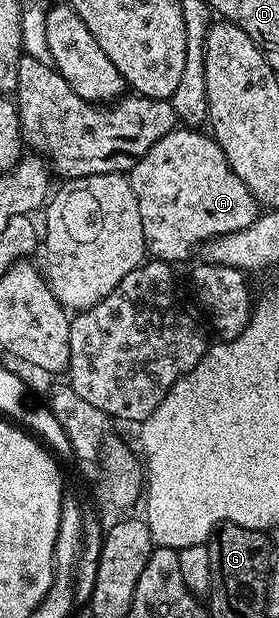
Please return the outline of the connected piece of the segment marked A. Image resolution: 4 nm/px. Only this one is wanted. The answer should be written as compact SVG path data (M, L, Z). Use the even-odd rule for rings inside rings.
M176 128L156 140L128 177L132 192L136 192L136 204L140 204L146 249L155 259L171 264L178 264L209 238L248 228L260 213L258 201L248 192L248 184L232 172L213 137L198 128Z

